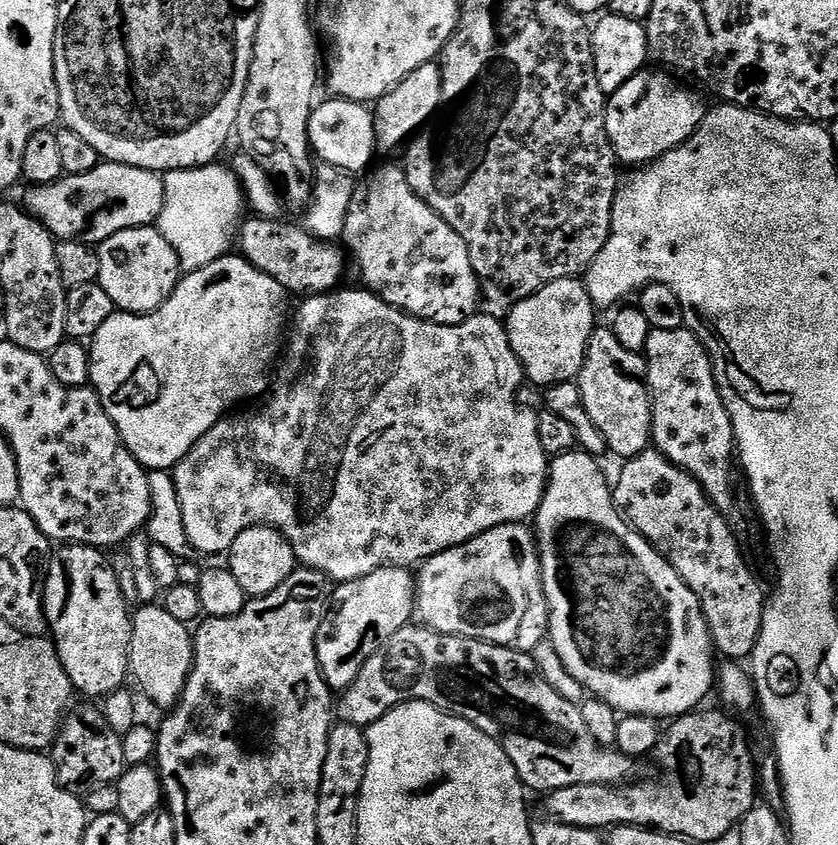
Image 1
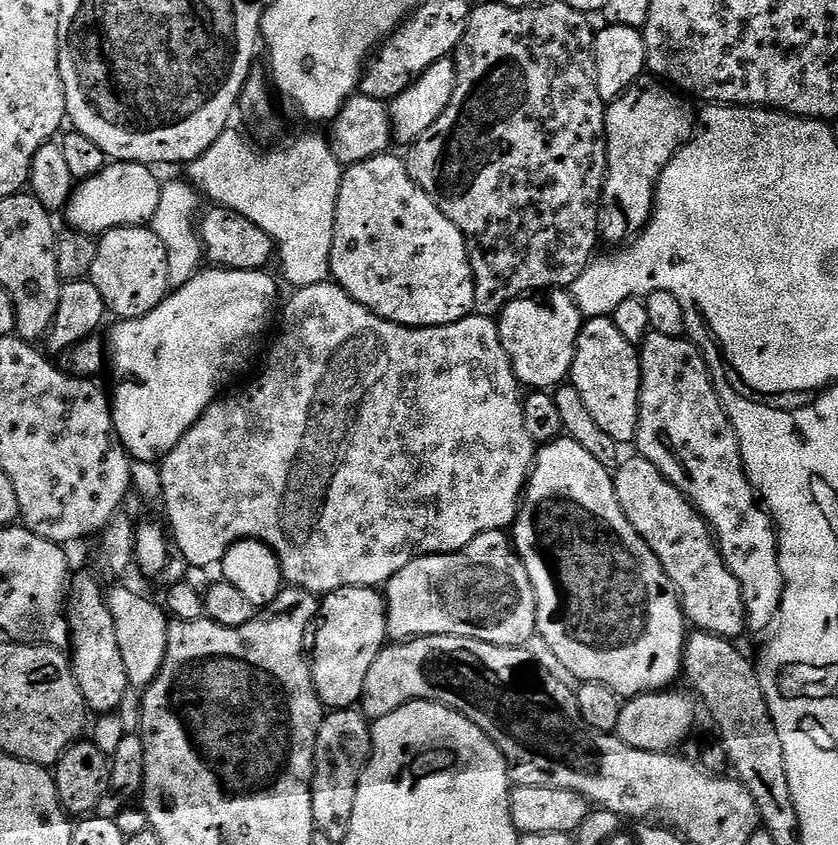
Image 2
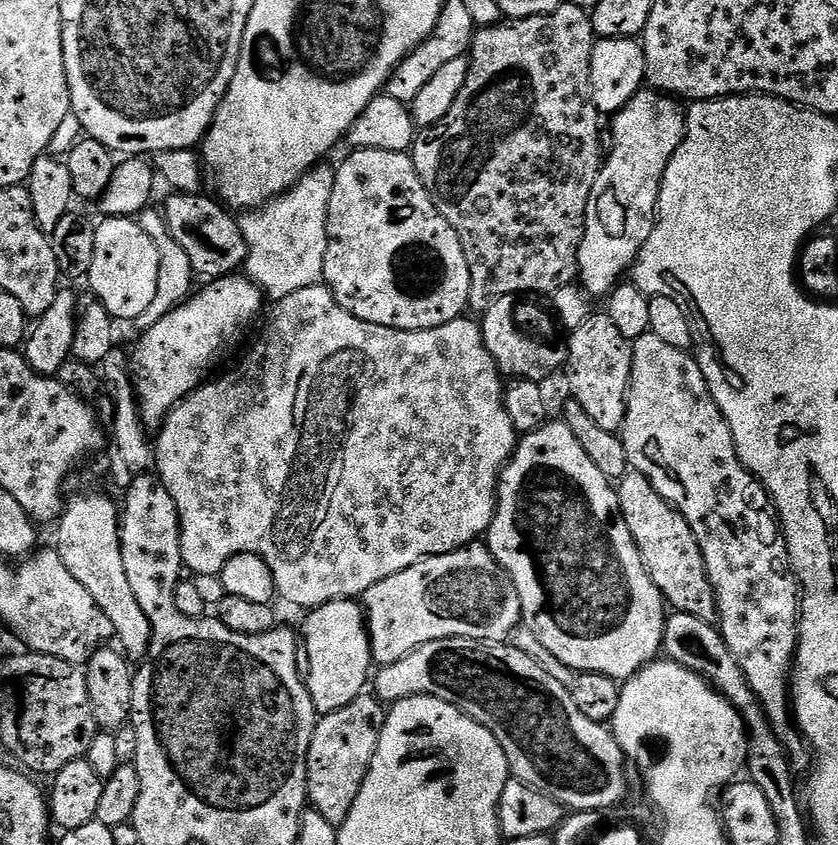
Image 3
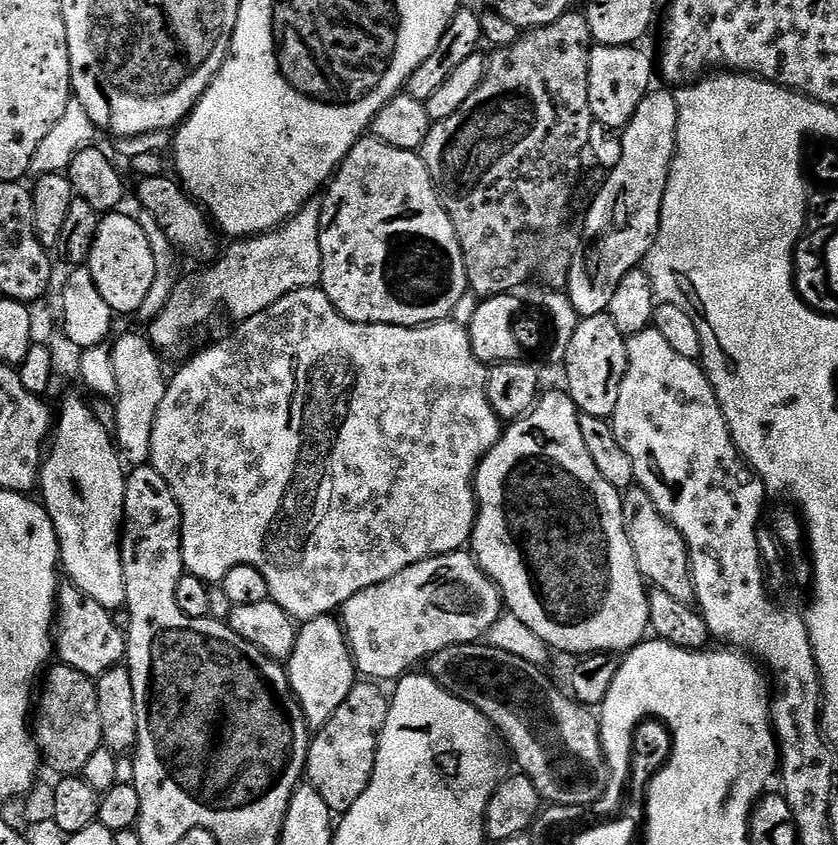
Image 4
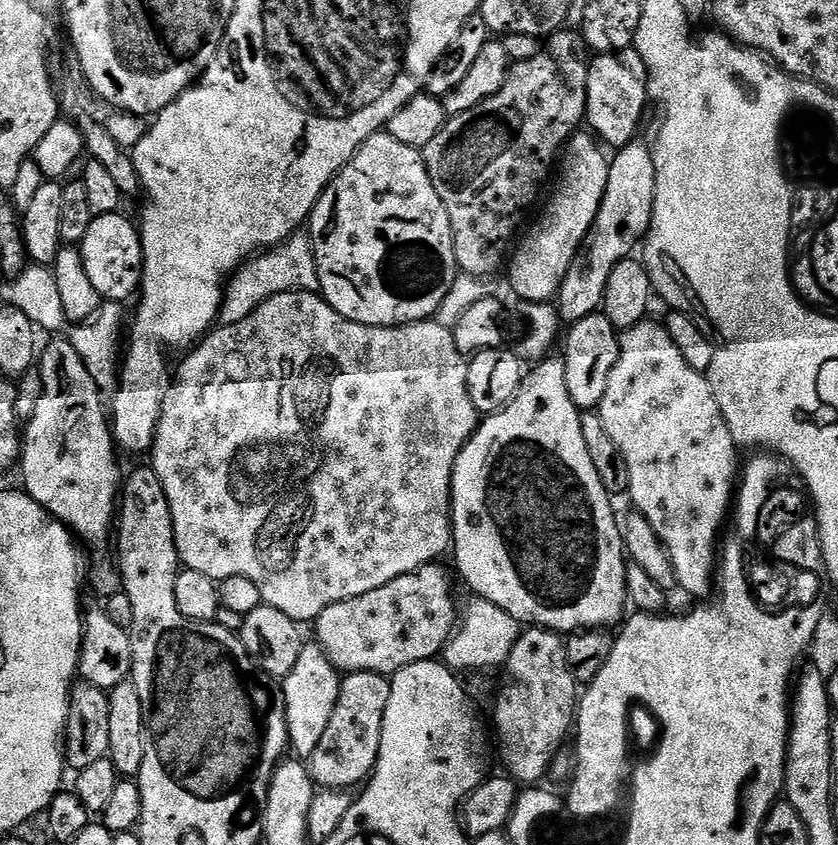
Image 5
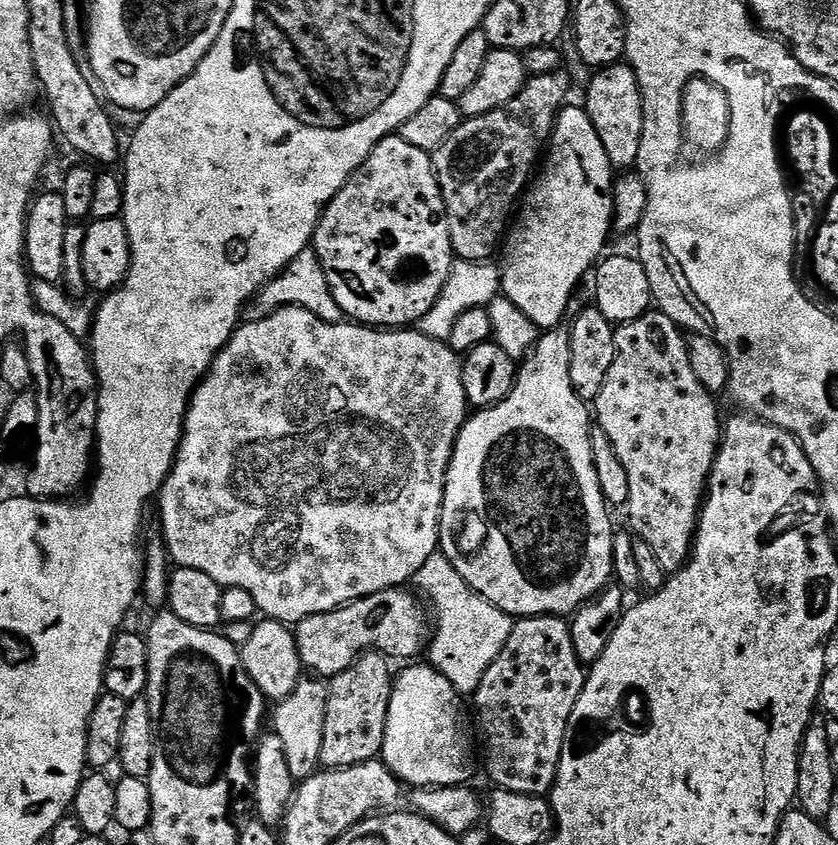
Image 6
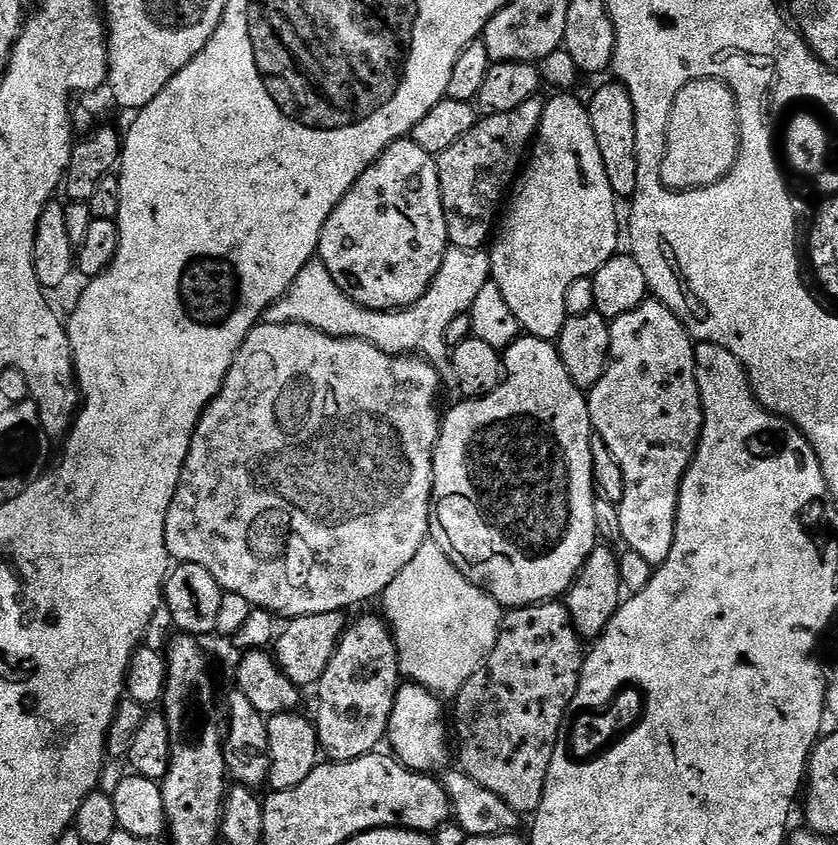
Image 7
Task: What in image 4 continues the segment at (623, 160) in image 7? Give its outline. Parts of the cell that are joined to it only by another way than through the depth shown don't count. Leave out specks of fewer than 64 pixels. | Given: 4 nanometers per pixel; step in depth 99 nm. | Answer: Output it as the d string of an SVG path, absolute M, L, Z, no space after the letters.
M596 44L588 55L588 85L590 86L590 110L593 121L604 128L624 129L634 118L638 102L646 98L654 76L654 60L643 52L643 47L627 44L626 46L602 46Z

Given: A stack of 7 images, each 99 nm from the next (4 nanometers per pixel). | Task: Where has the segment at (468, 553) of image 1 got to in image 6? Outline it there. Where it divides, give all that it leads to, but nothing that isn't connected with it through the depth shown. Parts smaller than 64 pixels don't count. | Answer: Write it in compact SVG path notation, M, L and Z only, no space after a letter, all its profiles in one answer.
M401 586L399 588L387 588L386 590L382 590L378 594L370 594L366 598L362 598L361 600L355 600L354 602L350 602L349 604L343 604L340 608L335 608L334 610L330 610L329 612L323 612L322 614L314 614L310 618L306 618L305 620L300 621L299 624L295 625L294 631L296 634L296 645L298 646L298 654L300 655L300 663L303 665L305 669L308 668L309 673L315 674L320 678L331 678L333 676L337 676L338 674L342 674L342 670L346 670L351 664L356 661L360 656L364 655L365 652L369 650L379 650L384 653L385 656L389 658L395 658L395 656L401 656L402 659L411 661L413 658L411 656L416 656L425 651L430 643L430 616L426 611L425 605L422 603L421 597L417 595L415 591L407 592L409 589L407 587Z

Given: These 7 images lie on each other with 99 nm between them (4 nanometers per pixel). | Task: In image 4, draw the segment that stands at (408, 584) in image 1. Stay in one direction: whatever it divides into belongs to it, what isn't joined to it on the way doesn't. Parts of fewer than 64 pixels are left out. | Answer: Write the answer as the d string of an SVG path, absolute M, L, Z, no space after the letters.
M335 615L303 621L296 634L296 645L286 661L288 681L296 701L302 706L308 727L318 730L346 702L346 694L358 683L356 662L348 646L344 625Z

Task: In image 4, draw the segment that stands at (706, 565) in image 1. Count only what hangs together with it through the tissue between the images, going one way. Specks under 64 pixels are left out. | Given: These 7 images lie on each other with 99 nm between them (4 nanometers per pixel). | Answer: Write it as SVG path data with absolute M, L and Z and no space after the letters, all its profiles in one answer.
M633 486L623 493L622 518L626 526L626 538L634 550L638 570L652 588L661 588L670 594L670 598L691 601L696 595L692 585L692 567L690 554L682 534L654 506L650 494L639 486Z

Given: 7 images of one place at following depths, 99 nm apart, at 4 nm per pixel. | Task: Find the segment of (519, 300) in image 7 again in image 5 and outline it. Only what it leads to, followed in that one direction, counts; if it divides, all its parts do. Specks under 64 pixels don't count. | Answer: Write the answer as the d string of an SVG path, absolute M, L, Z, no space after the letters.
M584 130L577 132L568 141L558 168L556 193L549 198L548 205L547 200L543 205L544 213L541 214L536 229L529 234L528 240L521 239L510 256L508 276L512 279L513 290L524 302L546 304L557 299L562 282L574 258L584 247L584 239L592 230L592 223L606 194L610 160L607 155L604 157L603 151L605 149L598 143L597 137Z

